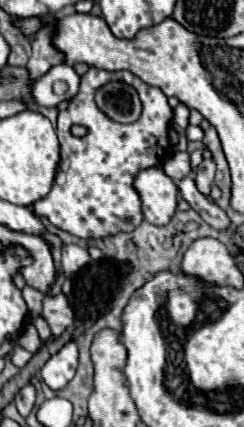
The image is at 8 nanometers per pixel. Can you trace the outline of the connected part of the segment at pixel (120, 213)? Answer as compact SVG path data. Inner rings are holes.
M89 68L85 72L85 76L81 78L81 88L79 88L77 96L73 100L69 100L67 110L59 112L57 136L59 136L59 142L61 142L61 164L59 164L53 188L49 190L47 196L43 196L41 200L37 200L33 204L33 212L37 216L45 216L59 230L65 230L65 232L69 232L77 238L83 238L83 240L107 238L107 236L115 236L119 232L133 232L143 222L141 198L139 198L137 190L133 188L133 180L135 180L137 172L141 172L145 168L161 166L165 154L171 150L169 120L173 120L173 110L167 104L167 96L159 88L153 88L153 86L145 84L143 80L137 78L131 72L107 72L107 70L99 68ZM111 80L123 80L123 82L139 88L139 98L143 102L143 114L137 122L133 122L133 124L113 122L113 120L105 118L105 114L95 106L95 100L93 100L95 90L99 86L111 82ZM73 126L87 128L87 134L81 136L81 138L73 136L71 134Z

